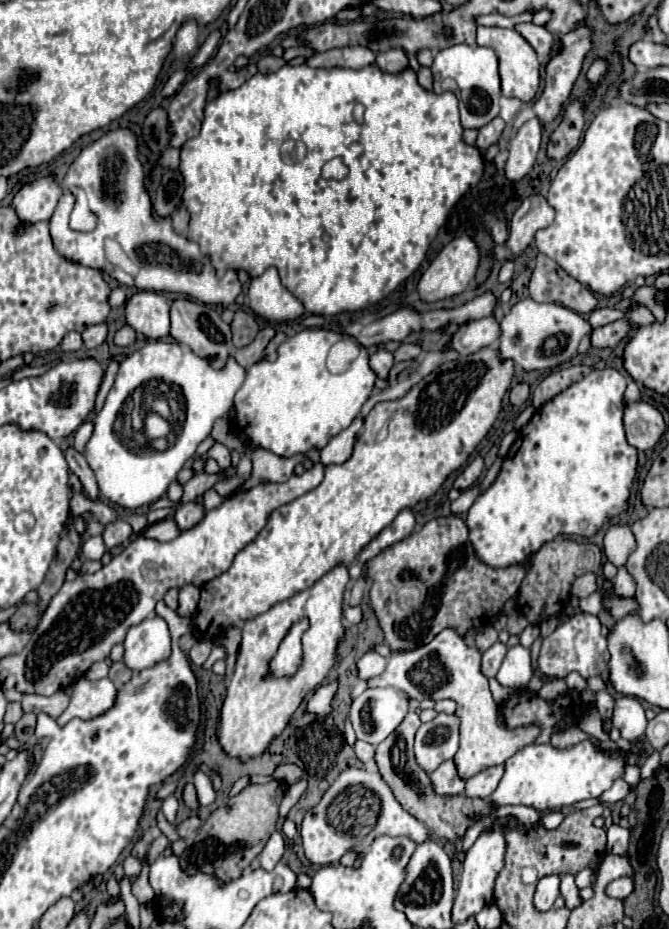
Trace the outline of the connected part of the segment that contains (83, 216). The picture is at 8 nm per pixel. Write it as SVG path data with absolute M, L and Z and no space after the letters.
M75 187L75 207L71 211L71 223L69 223L71 229L87 233L87 231L95 229L95 223L97 223L95 213L89 211L83 191L79 191L79 187Z

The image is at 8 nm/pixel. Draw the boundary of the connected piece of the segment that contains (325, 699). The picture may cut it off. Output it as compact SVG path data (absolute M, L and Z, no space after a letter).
M329 683L329 685L325 685L325 687L319 687L319 689L311 695L311 699L309 699L309 703L307 703L307 711L315 713L315 715L319 715L319 717L327 717L327 713L329 713L329 703L331 703L335 691L337 691L337 683Z

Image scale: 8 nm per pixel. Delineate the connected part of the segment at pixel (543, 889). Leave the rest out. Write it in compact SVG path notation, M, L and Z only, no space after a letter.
M547 875L547 877L539 879L537 891L535 891L535 909L549 911L557 897L559 897L559 877Z

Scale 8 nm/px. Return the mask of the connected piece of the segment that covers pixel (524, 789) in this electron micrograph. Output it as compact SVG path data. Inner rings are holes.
M591 739L565 749L557 749L551 743L531 743L507 759L505 773L499 787L491 795L491 801L495 805L527 805L537 811L551 811L573 805L575 801L599 797L613 785L615 779L625 775L629 755L645 755L645 743L647 741L633 741L629 751L619 749L611 755L605 755L603 749L597 747Z

